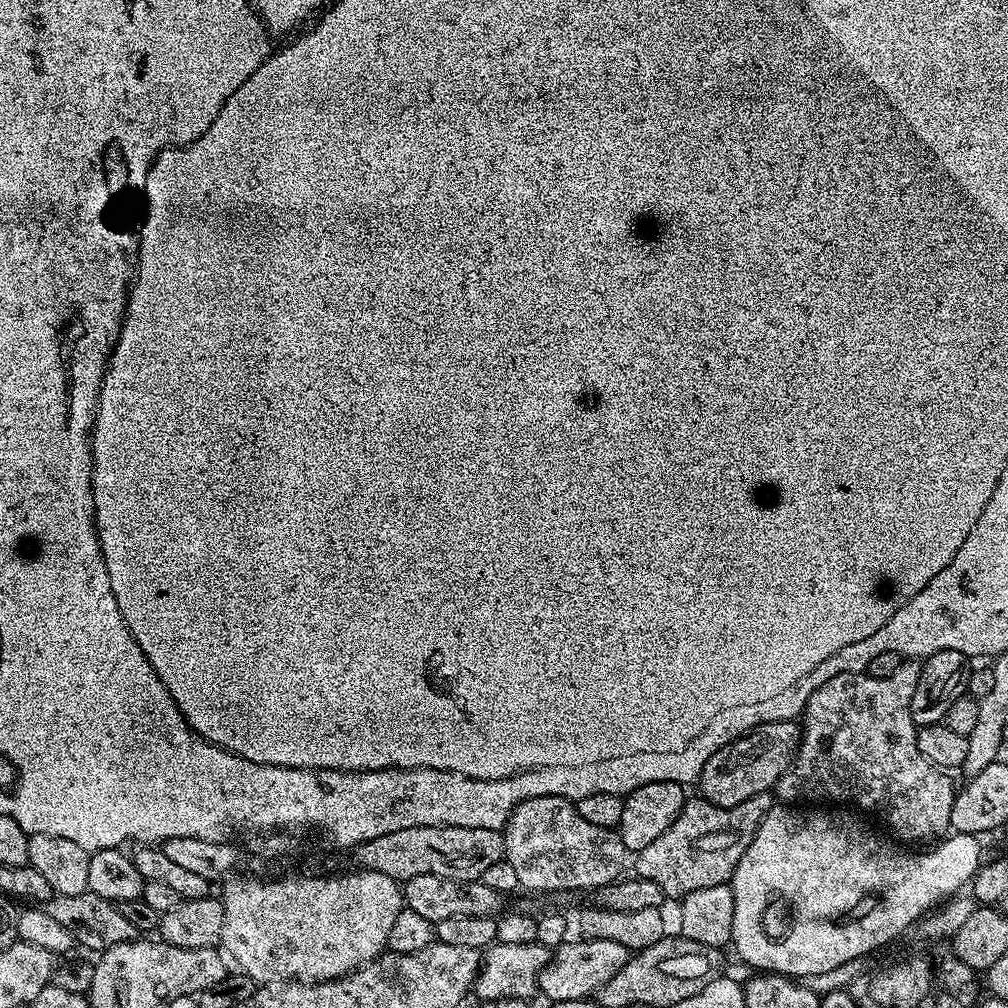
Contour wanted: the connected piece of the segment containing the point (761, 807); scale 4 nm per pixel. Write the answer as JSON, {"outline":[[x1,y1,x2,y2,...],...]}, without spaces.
{"outline":[[772,792,754,794,754,798,746,798,746,802,738,802,738,806,729,808,714,806,703,798,695,799,689,799,664,833,634,856,635,875,658,882,668,898,683,898,694,894,694,890,729,883,738,862,742,862,742,854,746,854,746,846,754,842,758,826,774,807]]}

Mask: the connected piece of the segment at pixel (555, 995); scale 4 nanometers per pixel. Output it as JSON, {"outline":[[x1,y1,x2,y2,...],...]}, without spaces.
{"outline":[[602,939,564,942,553,951,547,965,540,971,537,980,539,993,543,993,550,1002,587,999,610,982,610,978,614,978,622,966,626,966,629,955,628,948,619,942,605,942]]}

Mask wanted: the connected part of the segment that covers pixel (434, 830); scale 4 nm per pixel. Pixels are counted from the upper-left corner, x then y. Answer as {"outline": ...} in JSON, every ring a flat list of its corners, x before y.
{"outline":[[414,826,410,830,394,830,394,834,382,834,382,838,357,844,354,855,361,869,386,874,397,882,422,874,434,874,438,878,451,880,478,880,482,874,486,874,486,869,494,866,494,862,504,859,504,834,503,831,495,832,470,826]]}

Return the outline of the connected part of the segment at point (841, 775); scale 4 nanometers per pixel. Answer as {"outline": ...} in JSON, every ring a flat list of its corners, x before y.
{"outline":[[904,658,890,678,874,678,867,672,859,672,838,674,838,678,830,678,830,682,822,682,822,687,814,690,806,702,800,748,788,772,782,774,776,783,775,799,780,802,827,802,832,806,855,806,861,813,869,812,864,813,869,817,877,816,885,824,883,827,901,841,939,841,949,831,950,810,954,806,957,789,952,788,952,780,948,777,951,775,922,758,922,750,918,750,917,726,910,718,910,698,914,698,914,686,918,686,920,665,919,659]]}

